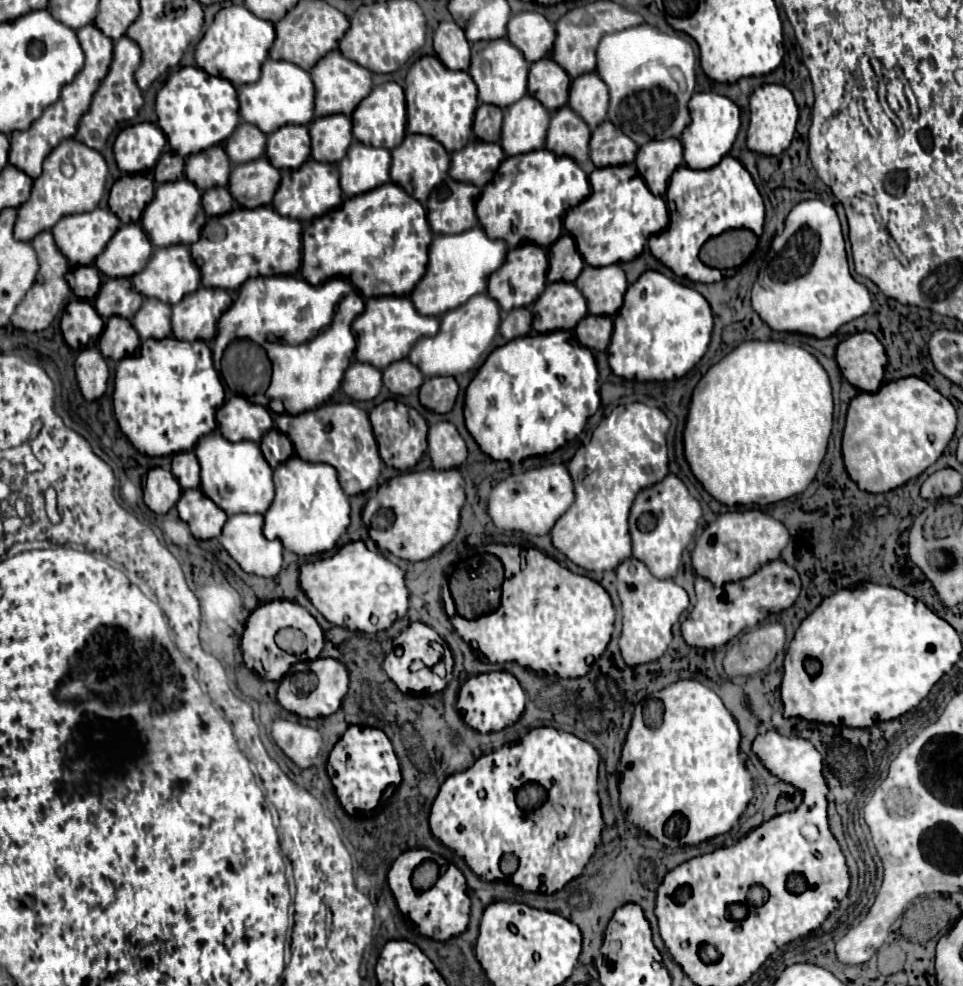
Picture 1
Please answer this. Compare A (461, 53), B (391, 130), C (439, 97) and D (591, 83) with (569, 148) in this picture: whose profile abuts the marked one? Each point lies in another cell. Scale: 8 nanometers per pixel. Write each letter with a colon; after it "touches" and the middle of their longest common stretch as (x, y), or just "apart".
A: apart
B: apart
C: apart
D: touches (579, 116)

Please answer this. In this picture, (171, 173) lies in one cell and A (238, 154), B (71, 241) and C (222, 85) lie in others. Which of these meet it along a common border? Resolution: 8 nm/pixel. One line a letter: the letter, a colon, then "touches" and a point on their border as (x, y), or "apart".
A: apart
B: apart
C: touches (177, 153)

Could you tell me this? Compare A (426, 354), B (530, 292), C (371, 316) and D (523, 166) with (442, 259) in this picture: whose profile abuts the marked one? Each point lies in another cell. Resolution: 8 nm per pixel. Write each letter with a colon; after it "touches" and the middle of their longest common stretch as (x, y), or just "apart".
A: touches (463, 304)
B: touches (496, 269)
C: touches (419, 312)
D: touches (492, 237)

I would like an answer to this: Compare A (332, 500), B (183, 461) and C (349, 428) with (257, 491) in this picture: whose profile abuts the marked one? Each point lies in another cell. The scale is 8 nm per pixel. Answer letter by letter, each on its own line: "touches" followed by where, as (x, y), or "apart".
A: touches (274, 491)
B: touches (199, 467)
C: apart

